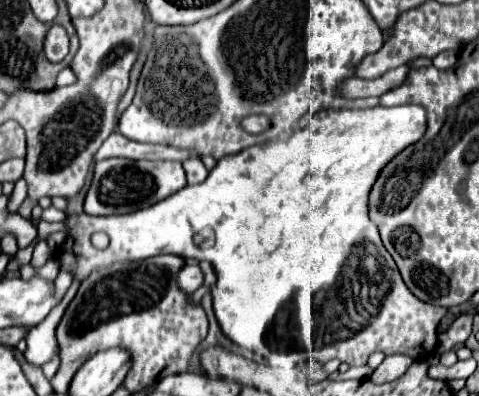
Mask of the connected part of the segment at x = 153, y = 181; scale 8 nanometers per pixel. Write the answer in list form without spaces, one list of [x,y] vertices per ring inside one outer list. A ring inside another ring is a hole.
[[[104,159],[94,165],[92,183],[84,199],[84,213],[88,215],[120,215],[146,209],[186,185],[186,175],[180,161],[132,161],[132,159]]]

